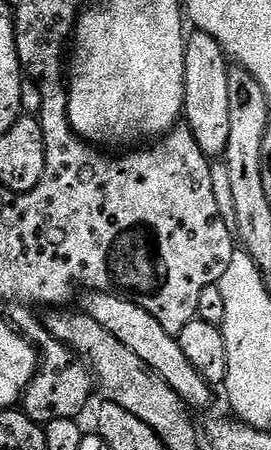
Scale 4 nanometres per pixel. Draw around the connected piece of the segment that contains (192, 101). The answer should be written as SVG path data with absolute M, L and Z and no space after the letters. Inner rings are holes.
M194 30L186 36L186 53L184 54L184 106L182 116L185 127L189 128L192 138L200 146L200 150L207 158L218 158L223 155L228 146L228 74L232 67L225 50L212 38L212 34Z

